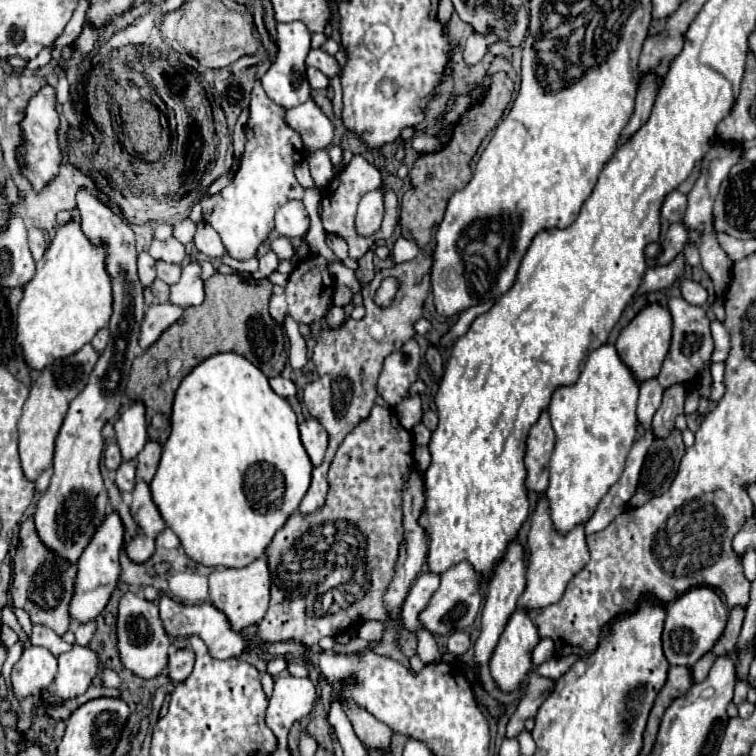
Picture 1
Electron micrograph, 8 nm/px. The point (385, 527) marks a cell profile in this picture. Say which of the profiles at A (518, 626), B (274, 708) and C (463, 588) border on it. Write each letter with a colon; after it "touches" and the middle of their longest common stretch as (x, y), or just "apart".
A: apart
B: apart
C: apart

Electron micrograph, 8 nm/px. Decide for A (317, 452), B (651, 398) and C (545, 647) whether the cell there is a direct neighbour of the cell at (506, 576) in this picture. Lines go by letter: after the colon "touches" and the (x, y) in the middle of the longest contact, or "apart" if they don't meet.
A: apart
B: apart
C: apart

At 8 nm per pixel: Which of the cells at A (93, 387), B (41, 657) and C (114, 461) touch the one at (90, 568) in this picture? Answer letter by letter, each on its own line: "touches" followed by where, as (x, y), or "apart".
A: touches (93, 534)
B: apart
C: apart

